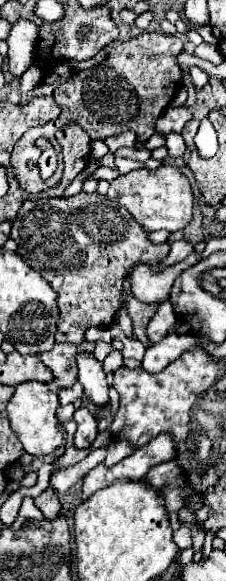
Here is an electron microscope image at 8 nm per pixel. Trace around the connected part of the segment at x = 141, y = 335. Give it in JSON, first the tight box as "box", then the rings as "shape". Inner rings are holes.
{"box":[127,297,157,345],"shape":[[[135,297],[127,299],[127,309],[129,309],[129,315],[133,319],[133,331],[135,331],[135,337],[143,343],[143,345],[149,345],[147,341],[147,323],[151,319],[151,315],[155,313],[157,309],[157,303],[143,303],[143,301],[137,301]]]}

